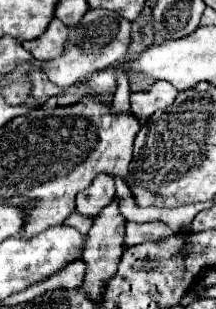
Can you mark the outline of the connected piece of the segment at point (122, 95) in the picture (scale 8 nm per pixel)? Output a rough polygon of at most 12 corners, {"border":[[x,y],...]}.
{"border":[[118,73],[112,110],[130,109],[130,84],[127,75]]}

